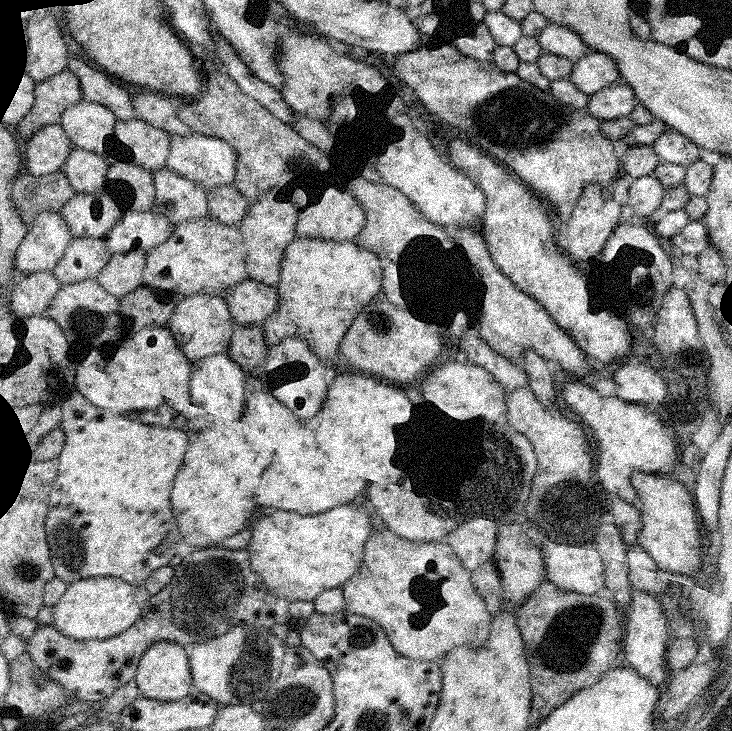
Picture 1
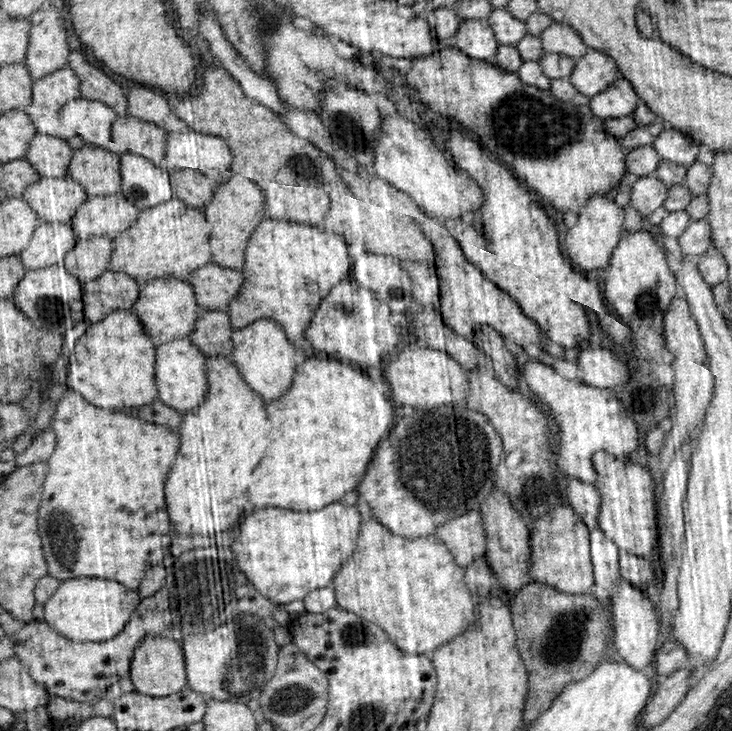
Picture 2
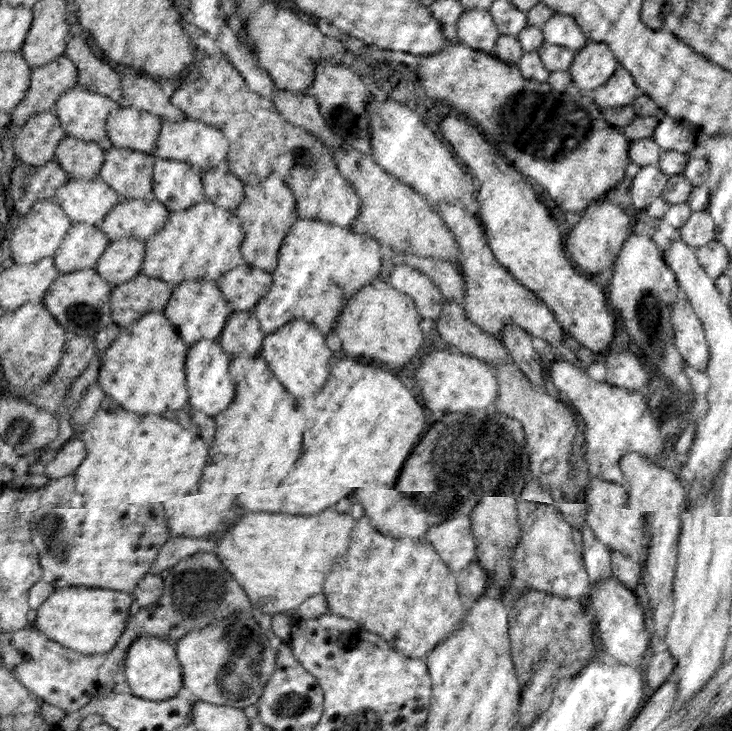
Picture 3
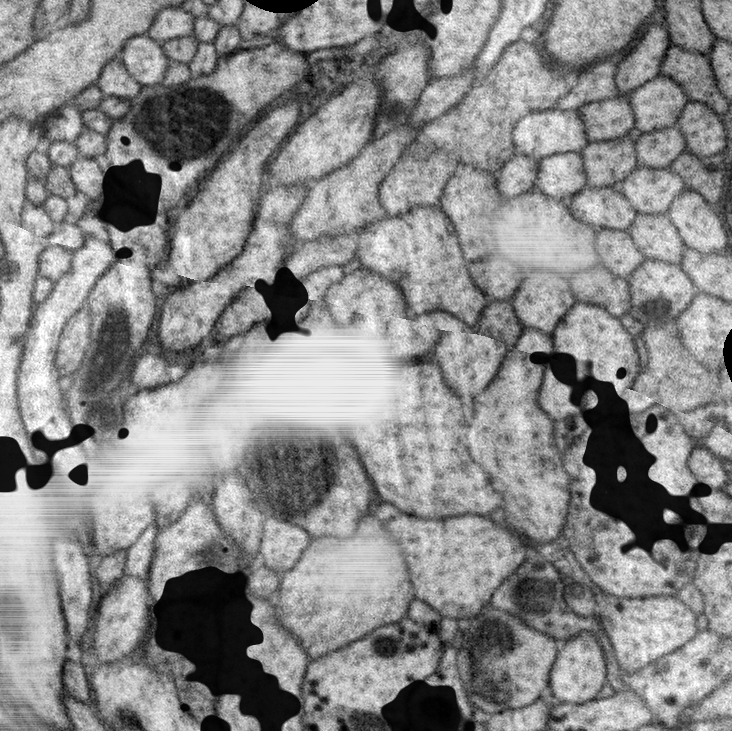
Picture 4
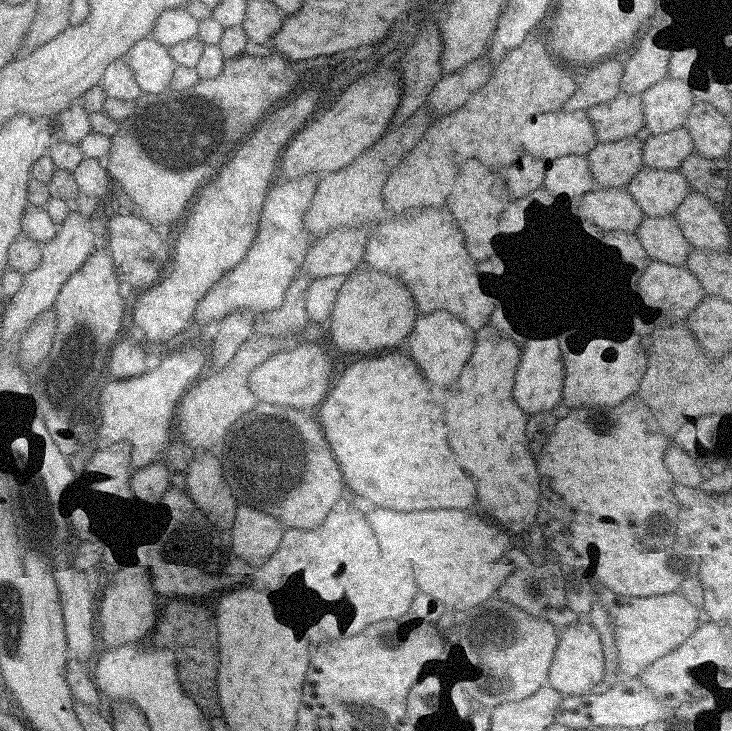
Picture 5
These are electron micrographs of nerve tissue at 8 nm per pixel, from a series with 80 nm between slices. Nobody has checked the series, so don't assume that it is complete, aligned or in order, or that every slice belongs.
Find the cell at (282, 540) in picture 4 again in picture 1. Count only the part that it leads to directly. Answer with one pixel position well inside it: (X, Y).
(474, 542)

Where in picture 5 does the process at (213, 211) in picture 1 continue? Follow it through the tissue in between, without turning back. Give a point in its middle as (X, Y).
(526, 176)

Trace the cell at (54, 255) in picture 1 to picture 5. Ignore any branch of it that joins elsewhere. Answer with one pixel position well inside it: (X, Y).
(702, 220)

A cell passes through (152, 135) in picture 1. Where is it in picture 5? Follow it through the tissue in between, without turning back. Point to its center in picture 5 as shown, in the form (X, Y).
(616, 120)

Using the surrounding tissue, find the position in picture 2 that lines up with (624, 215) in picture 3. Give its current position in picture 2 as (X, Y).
(622, 222)

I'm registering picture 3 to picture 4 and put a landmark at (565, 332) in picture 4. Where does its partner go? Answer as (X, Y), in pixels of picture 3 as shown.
(169, 337)

